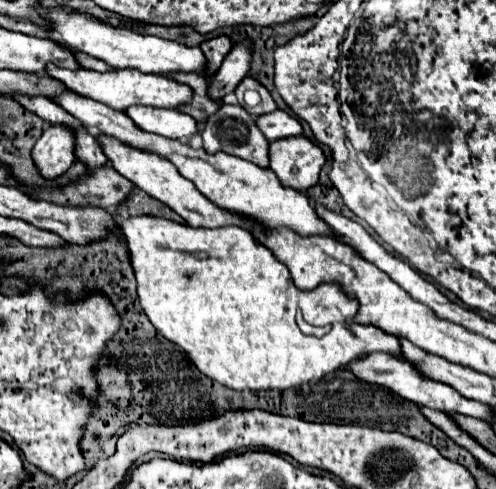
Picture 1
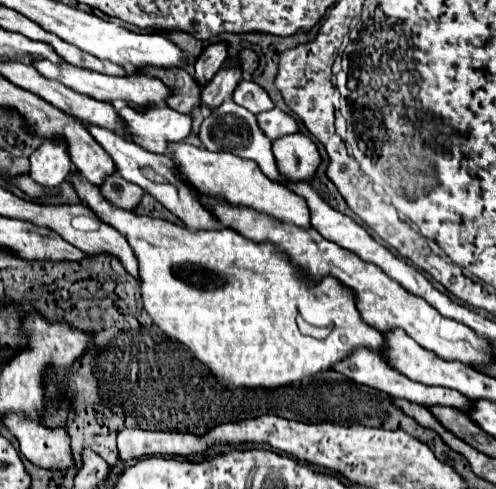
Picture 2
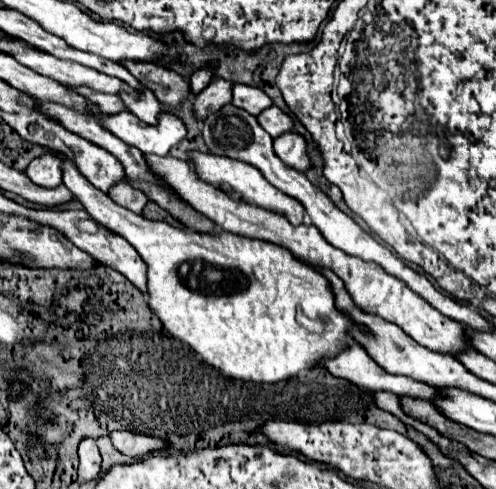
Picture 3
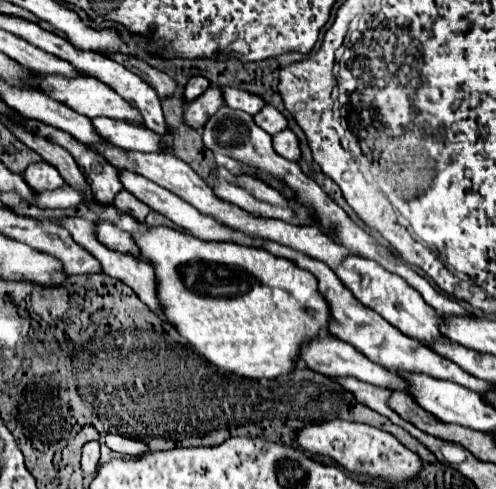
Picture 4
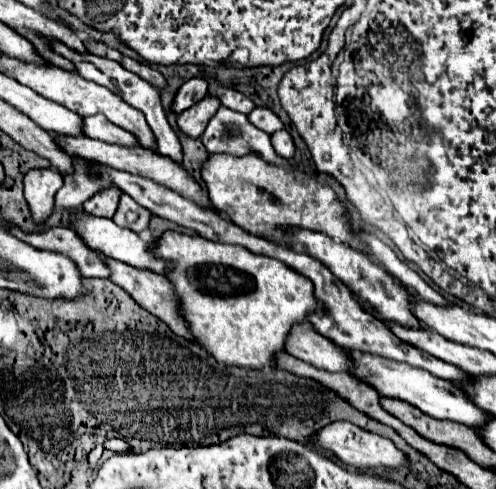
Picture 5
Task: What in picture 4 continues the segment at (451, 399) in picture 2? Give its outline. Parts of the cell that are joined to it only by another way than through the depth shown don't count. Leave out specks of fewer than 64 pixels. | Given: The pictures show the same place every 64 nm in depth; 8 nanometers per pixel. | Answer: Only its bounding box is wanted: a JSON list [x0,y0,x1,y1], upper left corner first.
[300,336,406,392]

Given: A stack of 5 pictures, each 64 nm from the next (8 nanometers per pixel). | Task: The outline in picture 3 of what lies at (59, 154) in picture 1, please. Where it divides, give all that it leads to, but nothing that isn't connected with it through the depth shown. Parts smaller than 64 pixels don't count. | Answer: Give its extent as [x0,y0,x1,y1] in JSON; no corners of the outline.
[26,150,62,188]

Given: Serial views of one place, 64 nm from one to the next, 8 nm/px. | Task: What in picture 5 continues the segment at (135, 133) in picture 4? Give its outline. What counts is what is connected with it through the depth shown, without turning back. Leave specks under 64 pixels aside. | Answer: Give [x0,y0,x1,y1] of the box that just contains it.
[84,116,138,146]

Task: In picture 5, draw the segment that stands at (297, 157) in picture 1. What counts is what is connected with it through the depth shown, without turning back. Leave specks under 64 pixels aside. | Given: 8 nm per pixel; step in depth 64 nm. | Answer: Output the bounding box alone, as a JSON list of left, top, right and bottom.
[270,130,294,160]

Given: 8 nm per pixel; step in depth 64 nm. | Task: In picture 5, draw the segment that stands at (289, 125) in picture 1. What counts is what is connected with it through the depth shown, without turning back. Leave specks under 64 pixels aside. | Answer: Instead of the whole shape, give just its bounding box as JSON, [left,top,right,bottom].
[248,108,284,134]

